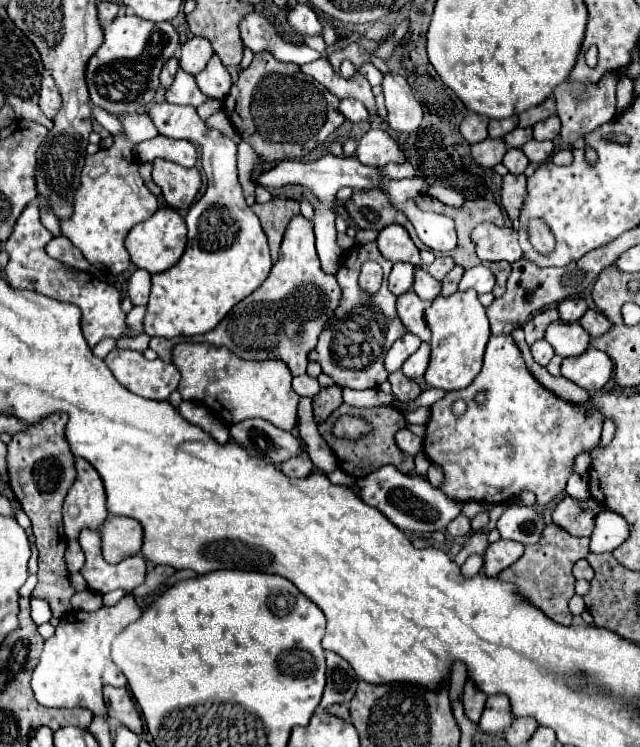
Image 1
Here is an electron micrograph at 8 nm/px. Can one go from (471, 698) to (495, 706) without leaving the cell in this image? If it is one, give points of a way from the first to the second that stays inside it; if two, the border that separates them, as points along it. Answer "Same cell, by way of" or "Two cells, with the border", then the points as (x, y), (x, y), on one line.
Two cells, with the border (477, 724), (481, 719), (482, 713), (484, 712), (487, 696)

